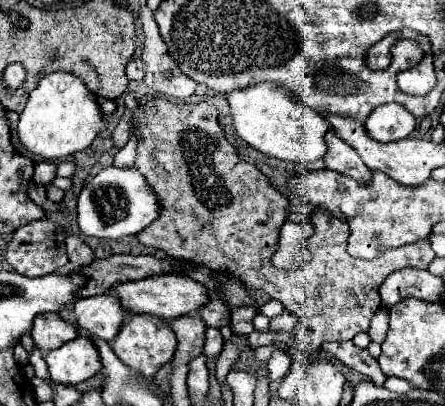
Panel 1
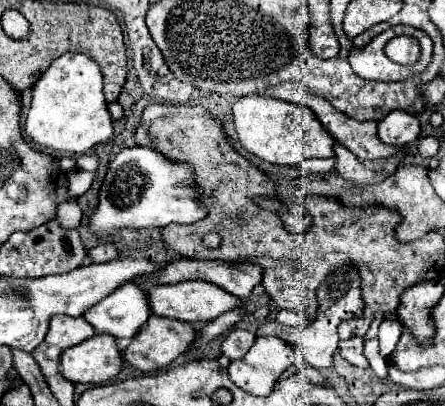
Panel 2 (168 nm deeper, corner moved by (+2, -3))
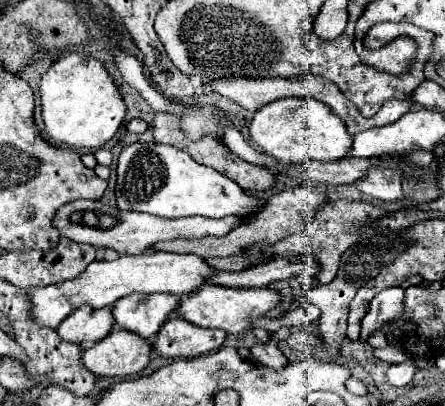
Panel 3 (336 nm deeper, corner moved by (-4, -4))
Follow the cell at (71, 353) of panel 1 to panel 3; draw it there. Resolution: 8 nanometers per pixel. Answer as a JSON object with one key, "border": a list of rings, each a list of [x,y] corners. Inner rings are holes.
{"border":[[[112,330],[104,340],[96,342],[92,348],[82,352],[82,364],[86,366],[88,372],[92,372],[94,376],[108,376],[108,378],[126,378],[126,376],[134,376],[140,370],[144,370],[150,362],[150,342],[142,340],[136,334],[128,334],[128,330]]]}

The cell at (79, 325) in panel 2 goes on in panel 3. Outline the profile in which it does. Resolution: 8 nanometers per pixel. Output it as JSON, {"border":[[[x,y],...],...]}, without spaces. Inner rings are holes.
{"border":[[[80,306],[76,314],[70,314],[60,326],[58,336],[64,342],[80,344],[80,342],[98,342],[112,328],[112,314],[108,310],[88,310],[88,306]]]}

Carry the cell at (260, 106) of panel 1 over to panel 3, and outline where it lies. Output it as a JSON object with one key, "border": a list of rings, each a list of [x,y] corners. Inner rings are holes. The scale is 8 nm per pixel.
{"border":[[[282,98],[274,100],[254,112],[250,122],[250,140],[268,156],[286,164],[300,164],[308,160],[336,162],[350,150],[352,136],[346,132],[344,122],[334,118],[332,110],[312,98]]]}

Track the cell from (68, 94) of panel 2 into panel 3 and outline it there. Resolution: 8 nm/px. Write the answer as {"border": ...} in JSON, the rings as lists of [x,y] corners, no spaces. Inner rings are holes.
{"border":[[[68,52],[50,66],[40,80],[40,98],[46,104],[42,120],[48,136],[72,150],[104,146],[118,132],[126,114],[126,104],[102,62],[80,52]]]}

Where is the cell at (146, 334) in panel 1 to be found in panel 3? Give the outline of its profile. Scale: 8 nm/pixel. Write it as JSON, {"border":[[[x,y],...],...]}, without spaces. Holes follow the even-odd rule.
{"border":[[[170,316],[158,330],[152,350],[160,358],[192,358],[218,350],[224,338],[222,330],[198,328],[178,316]]]}

